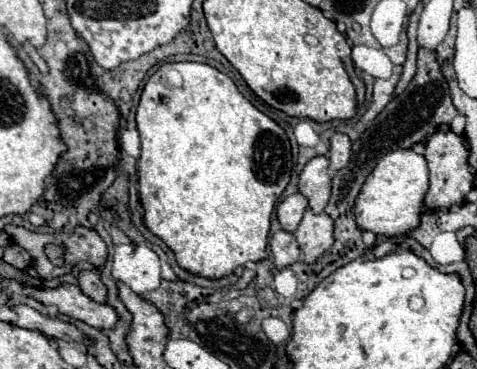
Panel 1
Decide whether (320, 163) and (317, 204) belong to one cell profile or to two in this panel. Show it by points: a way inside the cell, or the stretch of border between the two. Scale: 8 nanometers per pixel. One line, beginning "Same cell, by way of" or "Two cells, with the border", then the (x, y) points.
Same cell, by way of (318, 183)

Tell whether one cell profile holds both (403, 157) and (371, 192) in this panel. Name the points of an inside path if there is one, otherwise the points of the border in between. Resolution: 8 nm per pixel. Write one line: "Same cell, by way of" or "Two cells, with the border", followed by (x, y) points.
Same cell, by way of (391, 188)

